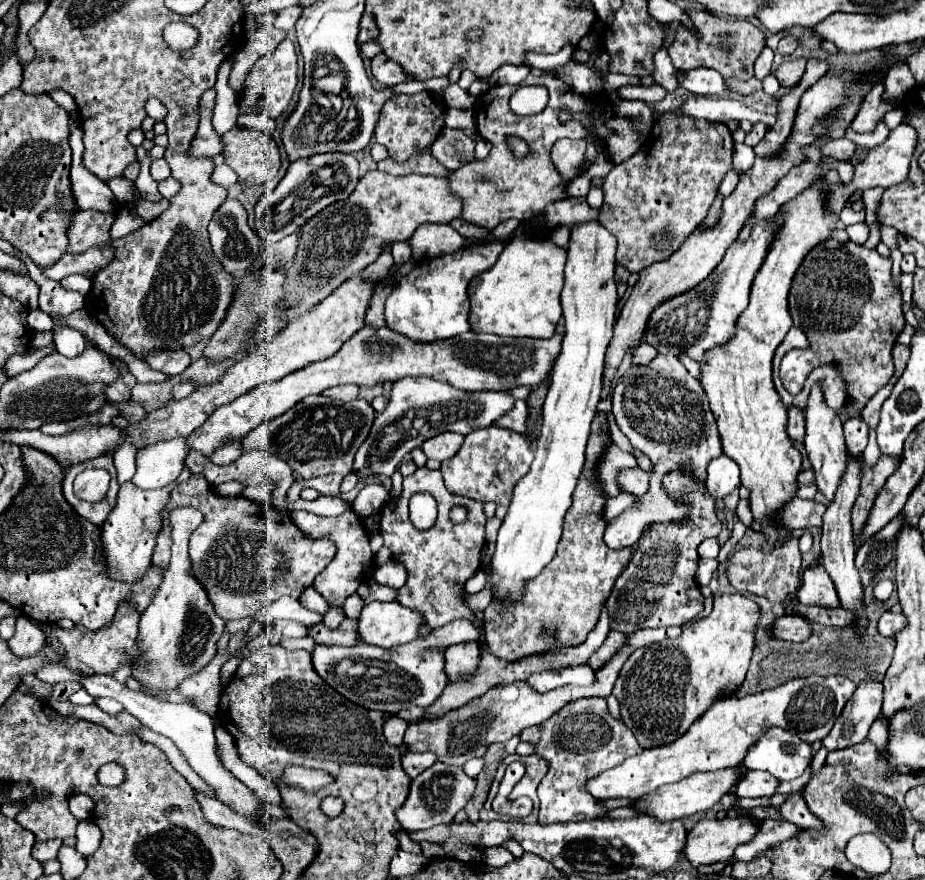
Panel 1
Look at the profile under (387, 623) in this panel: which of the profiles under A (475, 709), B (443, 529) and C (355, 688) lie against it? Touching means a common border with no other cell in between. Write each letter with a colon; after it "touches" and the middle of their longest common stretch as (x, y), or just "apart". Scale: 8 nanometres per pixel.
A: apart
B: touches (412, 607)
C: touches (391, 647)

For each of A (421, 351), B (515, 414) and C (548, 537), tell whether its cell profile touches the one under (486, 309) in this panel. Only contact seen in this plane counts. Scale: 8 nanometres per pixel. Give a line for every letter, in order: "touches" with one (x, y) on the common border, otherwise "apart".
A: touches (516, 338)
B: apart
C: touches (562, 284)

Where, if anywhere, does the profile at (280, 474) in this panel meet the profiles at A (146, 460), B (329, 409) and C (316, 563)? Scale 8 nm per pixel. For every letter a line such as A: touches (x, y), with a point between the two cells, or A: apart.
A: touches (186, 458)
B: touches (274, 455)
C: touches (204, 477)

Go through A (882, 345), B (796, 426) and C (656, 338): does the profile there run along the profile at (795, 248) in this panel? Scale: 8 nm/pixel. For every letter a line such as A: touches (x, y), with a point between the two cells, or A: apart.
A: touches (794, 276)
B: touches (785, 427)
C: touches (748, 296)

